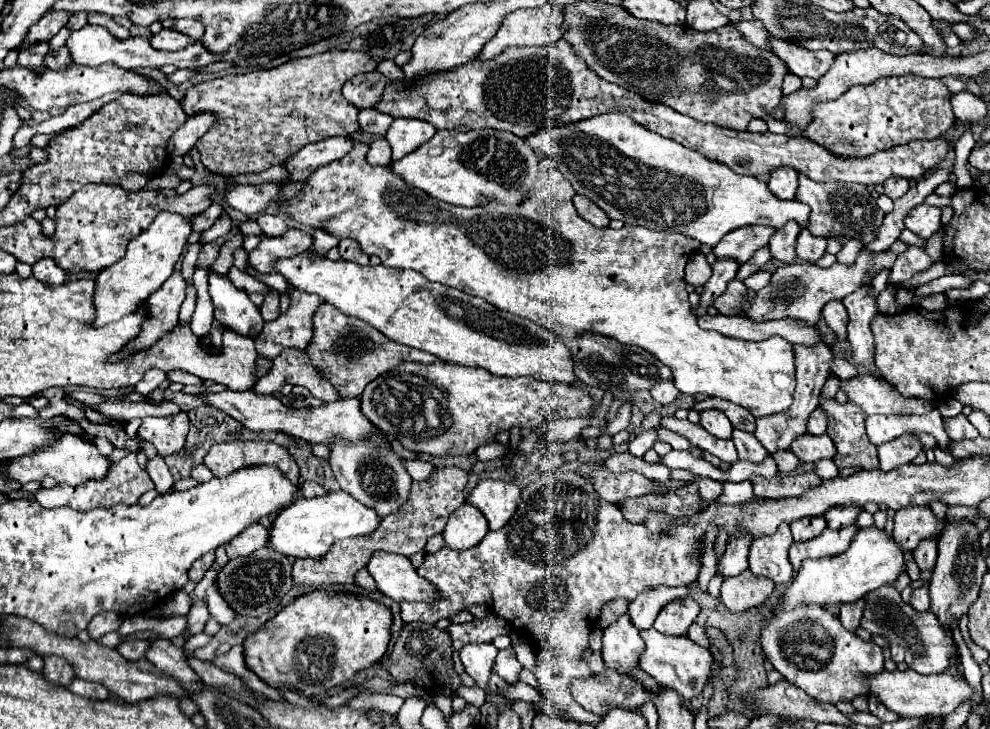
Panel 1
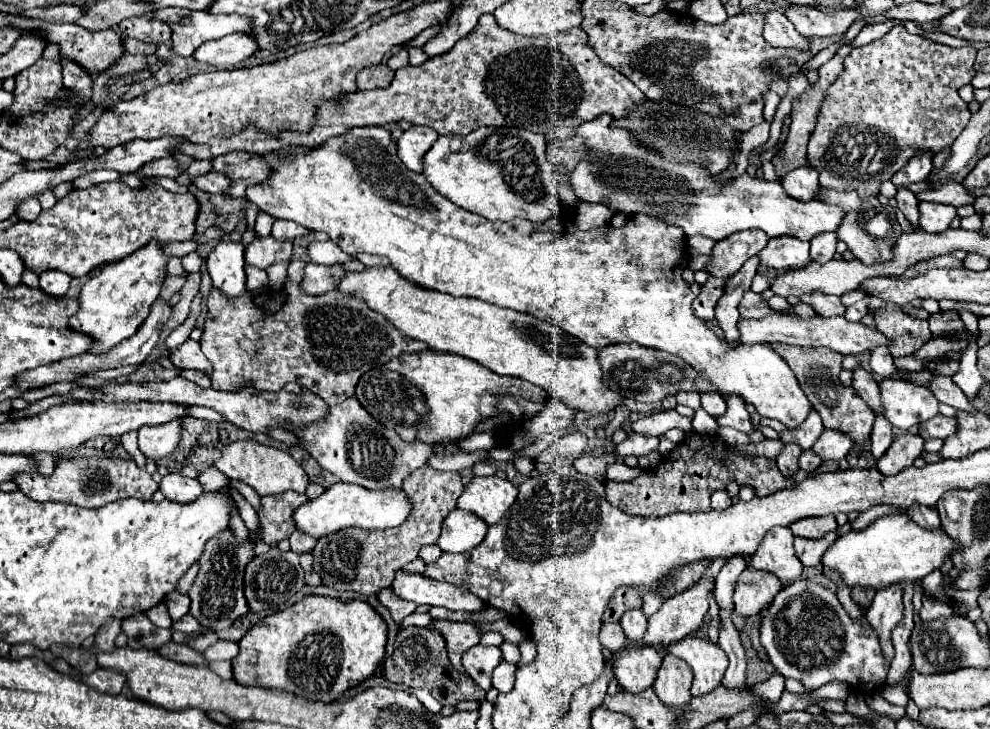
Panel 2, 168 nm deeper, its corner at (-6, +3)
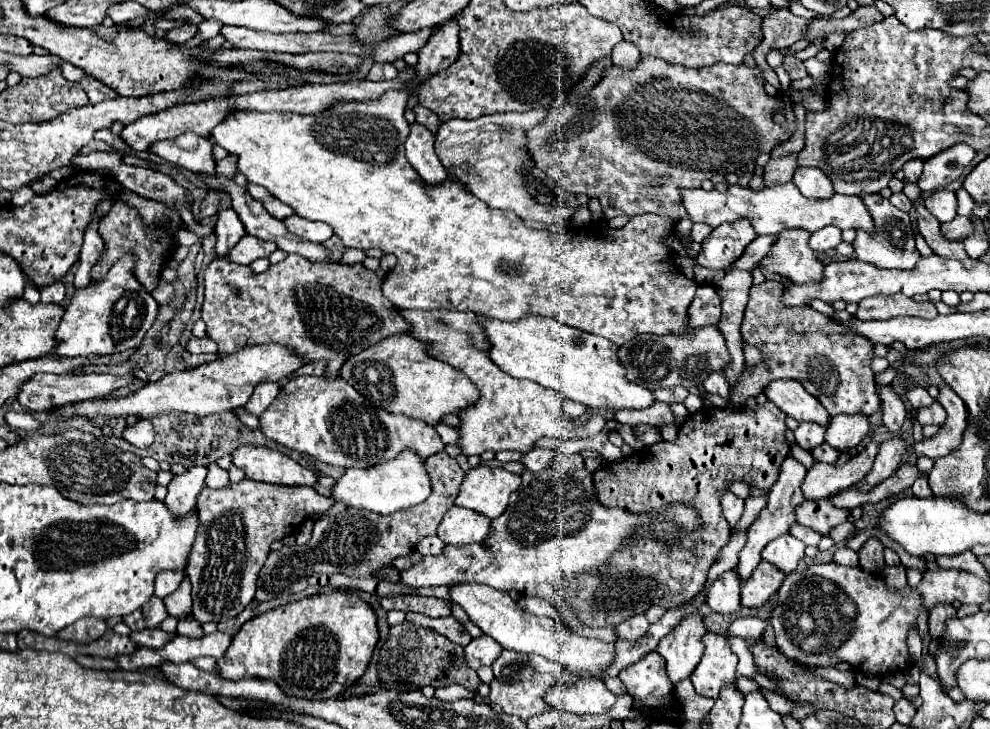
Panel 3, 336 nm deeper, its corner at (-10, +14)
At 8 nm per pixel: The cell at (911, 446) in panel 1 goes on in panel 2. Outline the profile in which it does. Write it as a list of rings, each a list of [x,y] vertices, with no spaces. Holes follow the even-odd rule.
[[[904,433],[892,441],[888,451],[878,459],[876,469],[884,475],[896,475],[902,469],[910,467],[912,461],[922,453],[924,439],[920,435]]]

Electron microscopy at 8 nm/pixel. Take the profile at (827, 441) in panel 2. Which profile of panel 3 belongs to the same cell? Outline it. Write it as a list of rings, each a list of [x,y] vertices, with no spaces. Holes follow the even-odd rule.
[[[858,414],[858,416],[834,416],[828,422],[826,428],[826,442],[834,446],[836,450],[850,450],[856,448],[862,438],[868,434],[870,424],[868,418]]]

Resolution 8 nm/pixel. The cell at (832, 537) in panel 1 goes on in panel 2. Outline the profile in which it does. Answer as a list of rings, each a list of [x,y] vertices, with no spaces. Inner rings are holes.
[[[828,533],[822,539],[800,539],[800,537],[794,537],[796,557],[802,561],[802,565],[816,567],[816,565],[820,565],[820,557],[824,555],[824,549],[828,549],[828,545],[832,545],[832,541],[836,541],[836,533]]]

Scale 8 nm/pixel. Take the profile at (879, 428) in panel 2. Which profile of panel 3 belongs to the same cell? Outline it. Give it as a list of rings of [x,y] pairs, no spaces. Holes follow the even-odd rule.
[[[870,438],[866,448],[852,456],[844,466],[834,466],[834,464],[820,464],[814,462],[808,468],[802,492],[806,500],[822,500],[826,496],[832,496],[856,482],[860,482],[868,470],[872,470],[874,458],[878,454],[880,444]]]

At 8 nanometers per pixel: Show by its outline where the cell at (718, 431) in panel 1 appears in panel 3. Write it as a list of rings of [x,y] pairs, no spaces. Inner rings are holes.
[[[712,372],[704,382],[702,382],[704,390],[708,394],[718,394],[724,400],[730,402],[730,390],[728,390],[728,382],[724,382],[724,374],[722,372]]]

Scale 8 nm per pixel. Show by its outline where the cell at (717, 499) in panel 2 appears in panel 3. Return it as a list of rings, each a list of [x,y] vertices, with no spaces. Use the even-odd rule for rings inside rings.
[[[726,492],[726,494],[722,496],[720,504],[722,504],[722,514],[724,514],[724,518],[728,520],[730,526],[734,526],[734,524],[740,520],[742,512],[744,512],[744,500],[738,498],[738,496],[734,496],[732,492]]]

